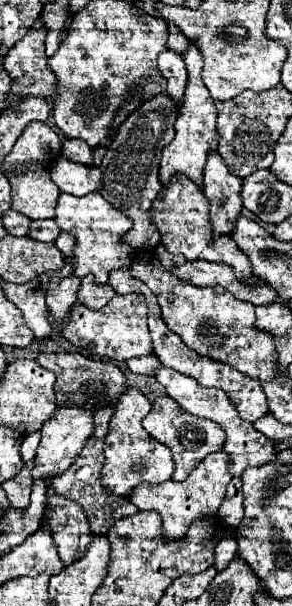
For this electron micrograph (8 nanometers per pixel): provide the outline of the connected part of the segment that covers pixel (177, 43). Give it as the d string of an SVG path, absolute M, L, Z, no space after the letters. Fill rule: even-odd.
M166 22L166 24L168 24L168 48L174 50L174 52L178 52L178 54L184 54L186 46L188 46L186 36L182 36L182 32L178 30L178 26L174 26L170 22Z

